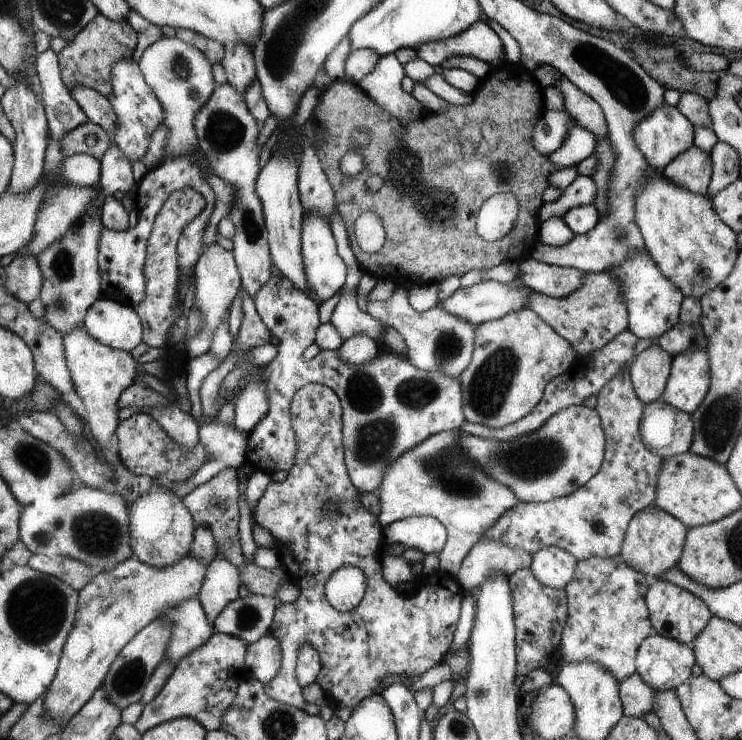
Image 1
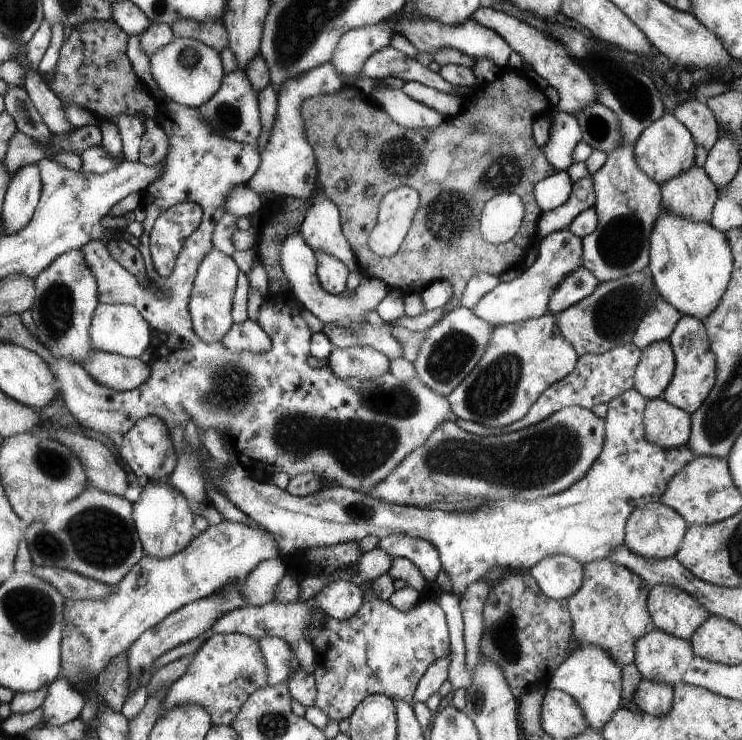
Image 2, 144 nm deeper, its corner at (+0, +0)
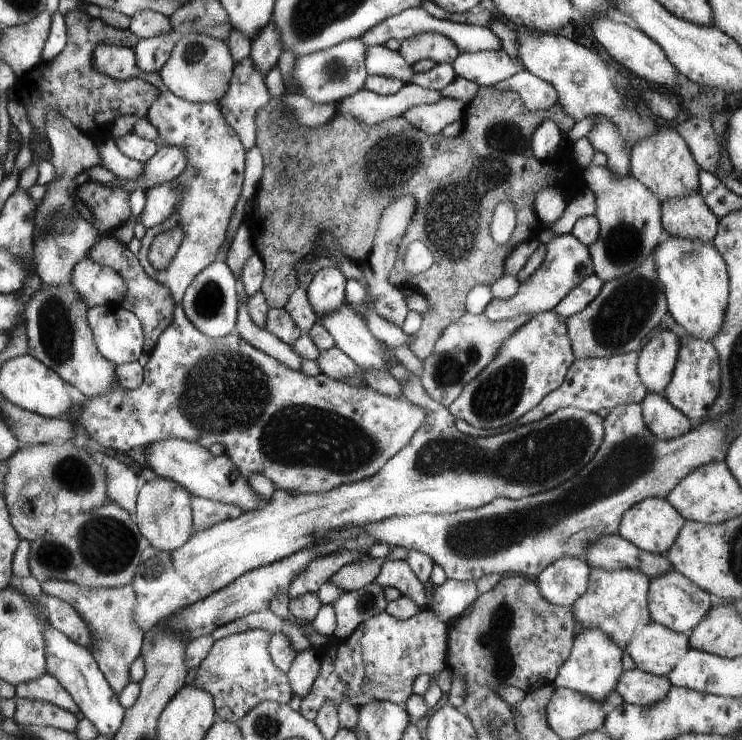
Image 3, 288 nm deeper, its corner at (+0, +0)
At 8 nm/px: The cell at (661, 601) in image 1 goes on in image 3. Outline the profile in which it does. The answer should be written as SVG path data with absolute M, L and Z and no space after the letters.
M667 572L663 576L649 580L647 606L649 606L651 622L661 624L673 632L689 634L705 618L705 614L713 608L713 604L715 604L715 598L709 592L701 590L691 580L687 580L681 572Z

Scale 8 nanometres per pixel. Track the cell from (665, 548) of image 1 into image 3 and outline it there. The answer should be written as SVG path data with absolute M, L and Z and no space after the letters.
M645 498L645 500L633 504L631 508L627 508L627 512L623 514L621 524L617 528L617 536L625 538L627 542L631 542L635 548L641 548L643 552L663 556L673 546L673 542L677 540L683 524L685 524L685 518L667 500Z

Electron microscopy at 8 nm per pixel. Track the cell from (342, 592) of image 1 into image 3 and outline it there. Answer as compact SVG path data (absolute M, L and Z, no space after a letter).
M367 584L355 592L339 594L339 598L331 604L337 618L337 628L333 636L345 640L353 634L353 630L361 622L365 622L367 618L373 618L375 614L381 614L389 602L385 598L383 586Z

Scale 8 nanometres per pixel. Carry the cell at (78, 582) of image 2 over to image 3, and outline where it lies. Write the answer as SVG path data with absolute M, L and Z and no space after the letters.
M45 580L41 582L41 590L47 596L61 598L63 602L71 604L83 618L89 620L95 636L95 648L91 650L93 658L97 660L97 666L105 680L109 682L111 690L119 696L121 690L131 682L129 666L133 660L141 656L143 636L145 632L135 624L133 620L133 608L135 608L135 590L131 586L123 588L83 588L73 582L61 582L61 580Z

